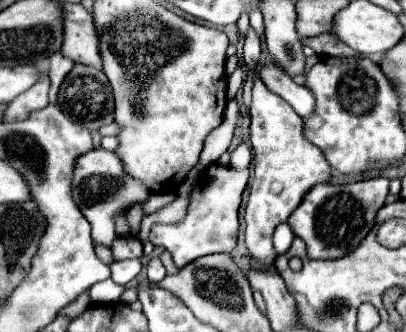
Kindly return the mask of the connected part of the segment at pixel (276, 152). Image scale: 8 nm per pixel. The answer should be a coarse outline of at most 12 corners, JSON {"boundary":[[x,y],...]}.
{"boundary":[[248,28],[254,180],[246,246],[272,266],[272,232],[314,184],[330,178],[302,118],[258,76]]}

